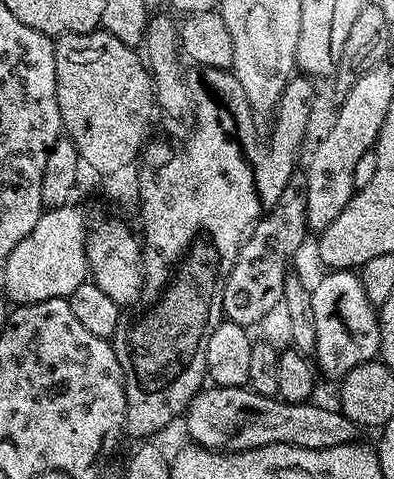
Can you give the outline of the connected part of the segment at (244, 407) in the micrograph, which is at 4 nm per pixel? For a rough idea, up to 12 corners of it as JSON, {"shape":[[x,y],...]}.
{"shape":[[206,387],[184,414],[214,452],[351,444],[335,408]]}

